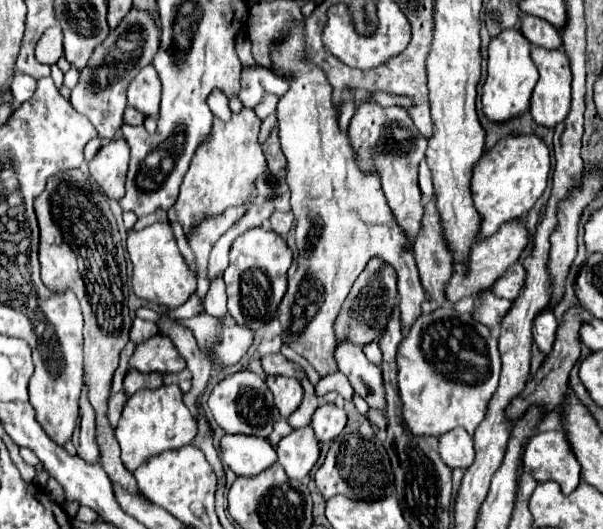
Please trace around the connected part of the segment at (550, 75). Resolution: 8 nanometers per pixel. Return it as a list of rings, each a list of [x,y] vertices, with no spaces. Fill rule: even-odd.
[[[532,47],[532,59],[540,71],[540,79],[538,79],[532,99],[530,99],[530,113],[538,125],[556,127],[556,123],[564,121],[570,111],[570,83],[572,83],[570,59],[568,59],[566,51],[562,51],[562,49],[548,51],[542,47]]]

